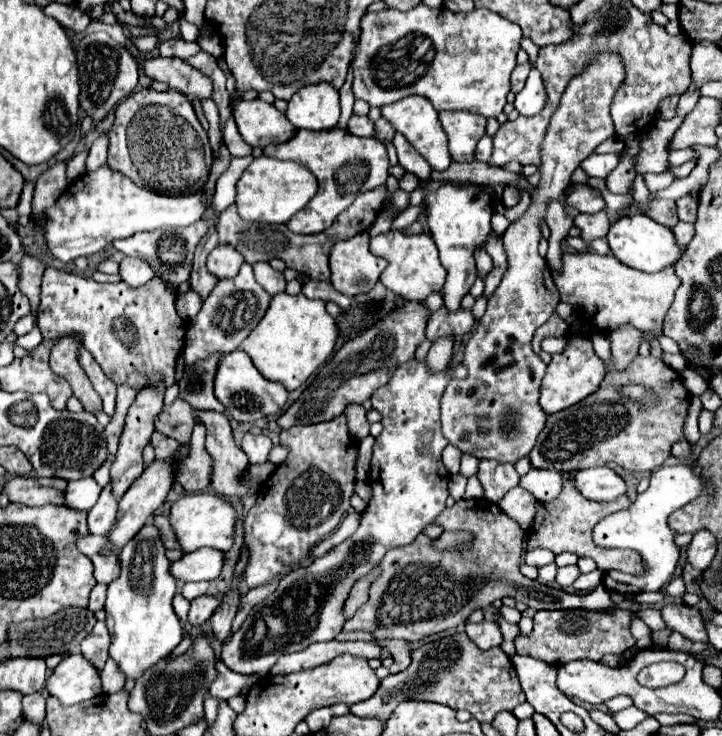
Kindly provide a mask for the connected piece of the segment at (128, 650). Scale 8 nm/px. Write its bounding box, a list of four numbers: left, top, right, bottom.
[105,524,183,680]

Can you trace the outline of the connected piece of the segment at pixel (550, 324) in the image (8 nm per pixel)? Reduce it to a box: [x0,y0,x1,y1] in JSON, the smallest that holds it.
[533,314,569,354]

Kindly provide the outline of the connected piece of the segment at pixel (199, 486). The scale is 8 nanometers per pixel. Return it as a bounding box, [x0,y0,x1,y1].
[177,422,213,492]

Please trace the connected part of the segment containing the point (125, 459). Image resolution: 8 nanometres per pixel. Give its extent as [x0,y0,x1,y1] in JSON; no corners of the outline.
[111,388,163,498]

